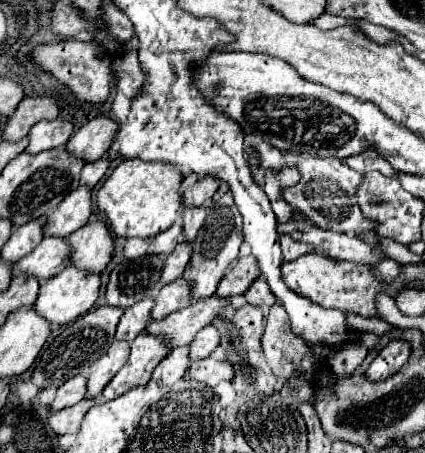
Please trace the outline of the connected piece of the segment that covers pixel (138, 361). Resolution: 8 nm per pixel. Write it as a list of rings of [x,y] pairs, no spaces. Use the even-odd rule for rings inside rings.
[[[145,332],[141,336],[137,336],[131,342],[131,346],[133,346],[131,358],[117,372],[117,376],[107,384],[107,388],[101,394],[103,400],[113,400],[131,388],[145,386],[151,380],[155,366],[171,352],[169,342],[165,342],[163,338],[157,338],[153,334],[145,334]]]

